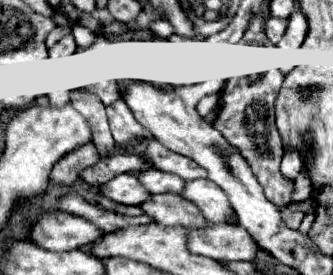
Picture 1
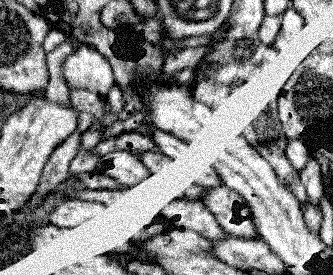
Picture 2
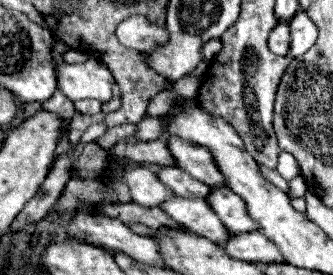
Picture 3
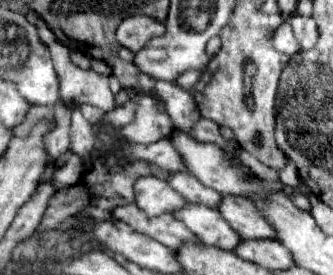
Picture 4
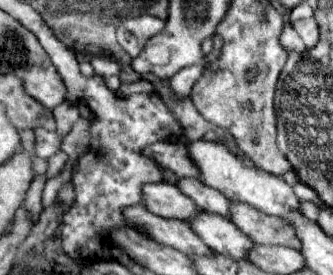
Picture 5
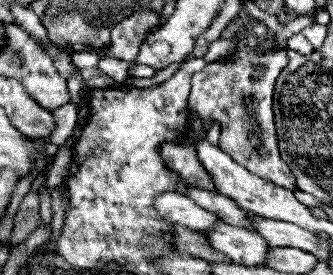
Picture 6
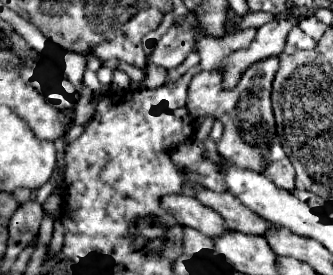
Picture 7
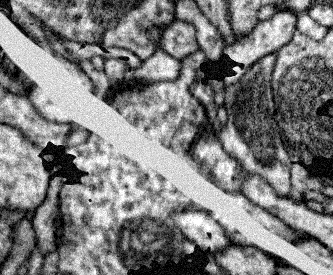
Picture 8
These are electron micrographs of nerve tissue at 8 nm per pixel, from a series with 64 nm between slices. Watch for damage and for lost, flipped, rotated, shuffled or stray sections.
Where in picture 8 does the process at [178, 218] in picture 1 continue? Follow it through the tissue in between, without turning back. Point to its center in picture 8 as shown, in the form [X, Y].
[249, 270]

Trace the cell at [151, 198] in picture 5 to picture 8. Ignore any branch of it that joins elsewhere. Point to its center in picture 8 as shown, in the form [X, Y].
[198, 225]

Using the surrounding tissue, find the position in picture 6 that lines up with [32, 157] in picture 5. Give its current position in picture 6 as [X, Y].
[30, 156]

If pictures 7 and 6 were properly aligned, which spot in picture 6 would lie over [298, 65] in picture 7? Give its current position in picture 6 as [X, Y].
[300, 67]

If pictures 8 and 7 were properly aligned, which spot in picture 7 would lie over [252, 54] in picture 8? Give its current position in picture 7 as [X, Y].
[246, 66]

